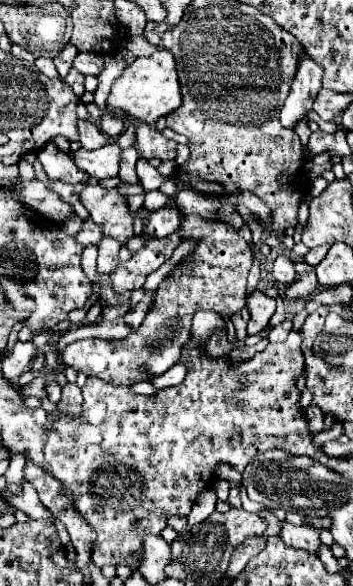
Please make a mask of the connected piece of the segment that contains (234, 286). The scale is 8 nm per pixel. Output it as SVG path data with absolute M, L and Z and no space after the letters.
M185 215L181 223L181 241L187 239L197 241L195 249L189 251L163 277L141 327L117 341L75 341L61 353L65 365L73 367L75 371L83 371L87 377L107 381L109 385L133 387L139 381L149 383L151 377L163 375L167 369L179 363L183 347L191 339L191 321L195 311L225 311L225 301L229 301L229 315L245 307L247 273L251 269L253 253L249 243L239 237L239 229L201 215Z

